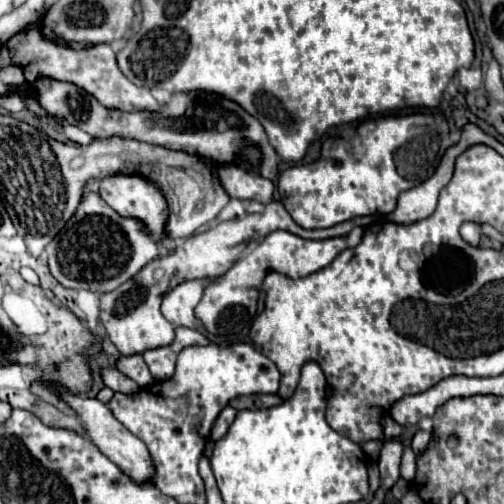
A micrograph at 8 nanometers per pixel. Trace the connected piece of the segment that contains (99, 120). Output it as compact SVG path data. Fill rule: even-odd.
M37 78L33 82L33 94L39 98L39 104L57 118L65 118L69 124L85 130L93 138L133 138L147 144L157 144L169 150L183 150L189 154L197 154L209 158L215 164L235 162L239 148L245 144L257 144L263 150L263 162L259 167L259 175L274 180L277 177L277 154L269 144L263 126L257 118L247 114L239 104L207 92L191 92L191 94L175 94L169 104L165 104L159 112L121 112L109 110L101 106L91 94L83 88L77 88L71 82L61 82L53 78Z

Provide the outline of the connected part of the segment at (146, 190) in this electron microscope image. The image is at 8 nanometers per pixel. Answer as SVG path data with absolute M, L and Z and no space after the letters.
M113 174L113 176L105 176L101 182L99 182L99 194L101 198L113 208L117 210L119 214L123 216L131 216L131 218L139 218L147 224L147 232L155 238L163 236L165 232L165 224L167 224L167 218L169 218L169 208L167 208L167 202L165 202L165 196L163 192L151 184L149 180L145 180L143 176L125 176L125 174Z

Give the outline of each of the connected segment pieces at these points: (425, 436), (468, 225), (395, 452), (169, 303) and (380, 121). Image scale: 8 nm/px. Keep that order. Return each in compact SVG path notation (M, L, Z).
M419 430L419 432L415 434L413 444L411 444L411 448L415 450L415 454L421 454L421 452L427 448L429 438L431 438L431 432L427 432L427 430Z
M463 222L461 228L459 228L459 234L461 234L461 238L463 238L465 242L469 242L471 246L479 246L479 236L481 236L481 232L479 232L479 226L477 226L475 222Z
M387 440L383 444L381 456L379 456L379 470L381 470L383 486L389 490L399 480L401 456L403 456L403 444L399 440Z
M207 278L205 280L191 280L191 282L183 282L177 288L173 288L161 304L161 312L163 316L175 324L175 326L185 326L185 328L197 328L199 322L193 314L195 306L201 300L203 288L207 286Z
M439 112L425 114L409 114L409 116L387 116L375 118L359 124L355 136L351 140L329 138L321 148L321 158L313 164L301 164L287 168L279 176L279 196L291 218L303 228L331 228L355 216L375 216L375 214L391 214L397 206L397 198L401 192L425 182L437 168L443 152L451 146L449 128Z

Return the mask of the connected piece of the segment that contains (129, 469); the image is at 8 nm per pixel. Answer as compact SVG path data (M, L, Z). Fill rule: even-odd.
M61 392L65 402L81 416L81 420L85 422L85 430L87 430L87 436L89 440L99 446L99 450L111 460L115 462L135 484L149 484L153 482L153 476L155 476L155 464L151 460L151 454L147 450L147 446L137 438L133 436L115 416L113 412L101 404L97 398L87 398L87 396L73 396L69 392Z

